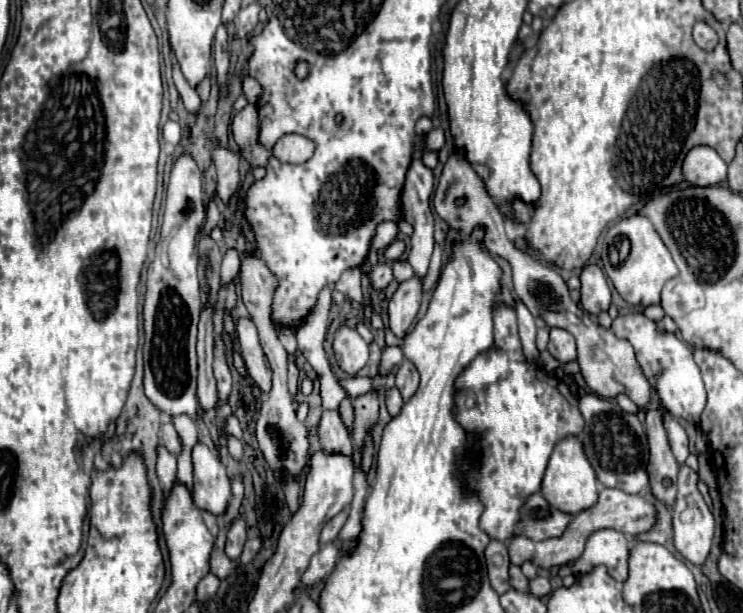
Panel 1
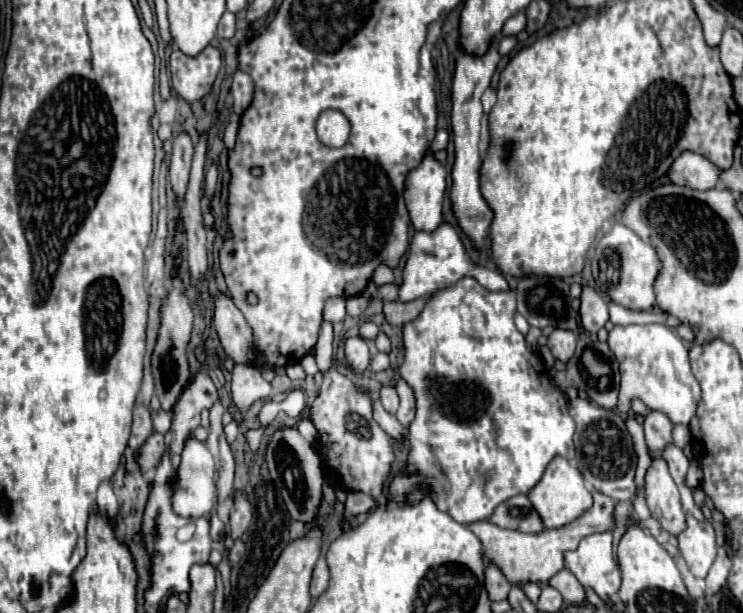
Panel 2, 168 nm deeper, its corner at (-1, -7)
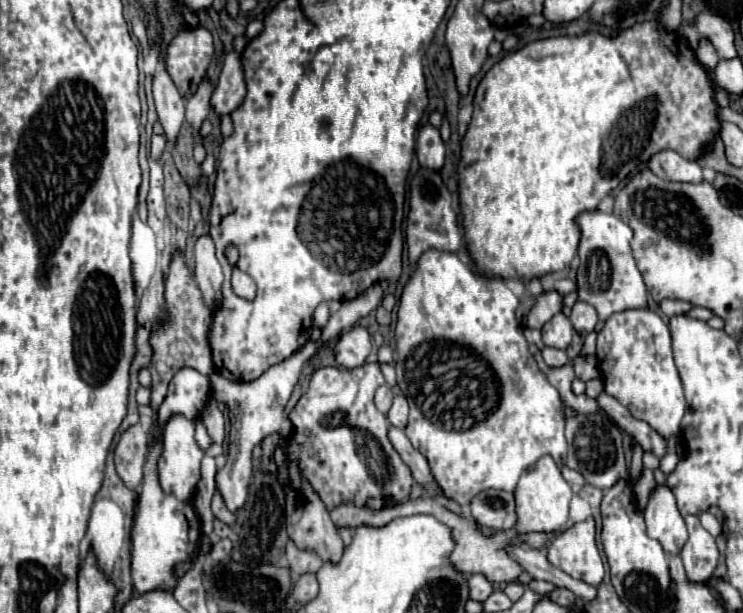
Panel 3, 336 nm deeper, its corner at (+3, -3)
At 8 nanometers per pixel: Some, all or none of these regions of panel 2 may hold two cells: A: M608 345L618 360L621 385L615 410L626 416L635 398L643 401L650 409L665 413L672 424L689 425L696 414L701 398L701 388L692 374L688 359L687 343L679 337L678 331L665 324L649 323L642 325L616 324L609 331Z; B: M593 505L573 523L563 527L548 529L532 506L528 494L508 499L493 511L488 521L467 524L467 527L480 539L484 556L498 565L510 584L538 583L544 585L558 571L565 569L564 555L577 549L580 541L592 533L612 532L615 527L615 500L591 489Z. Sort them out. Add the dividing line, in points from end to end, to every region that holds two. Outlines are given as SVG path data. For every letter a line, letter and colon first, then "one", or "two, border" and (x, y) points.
A: one
B: two, border (489, 521), (504, 528), (528, 533), (537, 533), (547, 528)

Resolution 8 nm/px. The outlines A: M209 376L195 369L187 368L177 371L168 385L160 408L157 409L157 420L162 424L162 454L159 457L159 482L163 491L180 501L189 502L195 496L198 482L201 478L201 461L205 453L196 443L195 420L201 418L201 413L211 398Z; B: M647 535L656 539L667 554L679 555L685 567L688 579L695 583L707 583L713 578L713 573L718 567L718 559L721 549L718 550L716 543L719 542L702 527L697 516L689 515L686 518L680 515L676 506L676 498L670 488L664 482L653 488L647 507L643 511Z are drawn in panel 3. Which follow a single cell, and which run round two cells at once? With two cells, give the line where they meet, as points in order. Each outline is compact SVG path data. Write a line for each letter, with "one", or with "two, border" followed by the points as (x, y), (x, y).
A: two, border (194, 420), (177, 413), (173, 414), (162, 425)
B: two, border (685, 518), (684, 524), (688, 536), (679, 554)

